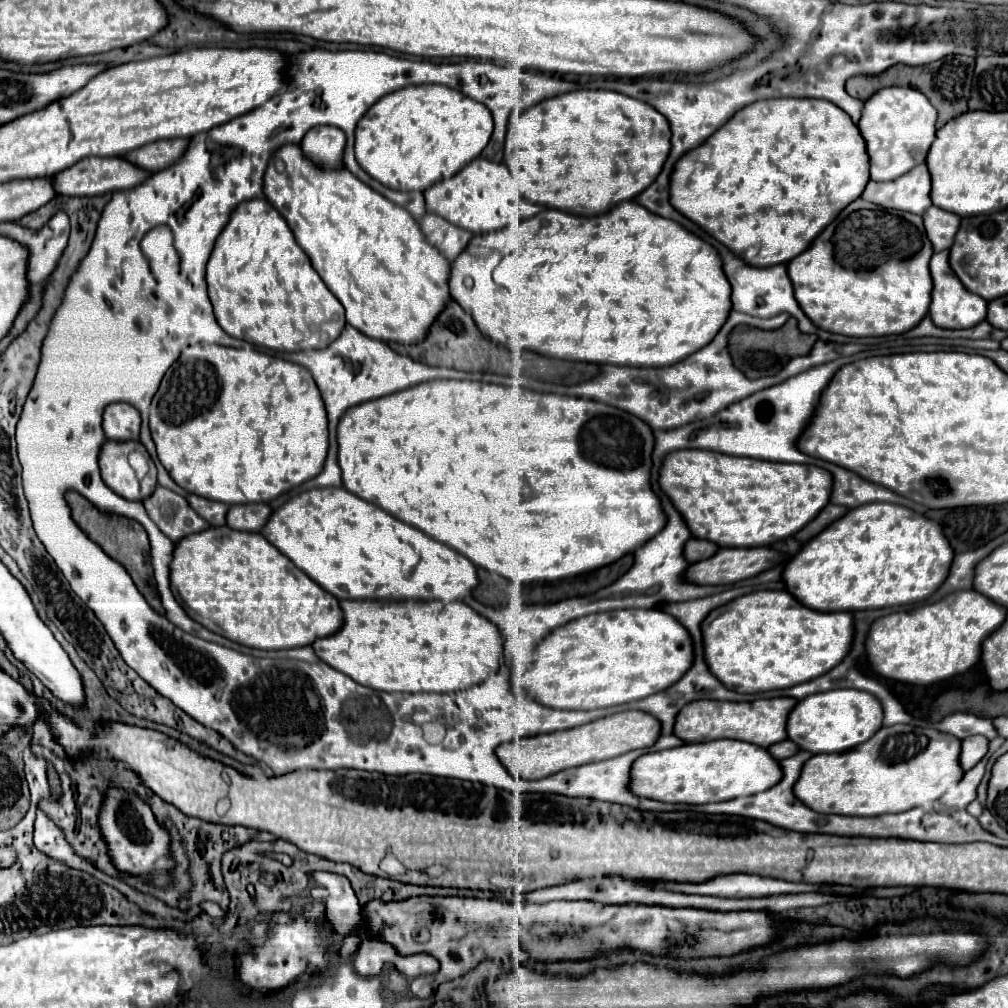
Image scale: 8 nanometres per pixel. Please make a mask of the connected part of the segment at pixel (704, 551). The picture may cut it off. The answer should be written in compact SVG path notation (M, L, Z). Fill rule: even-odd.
M690 538L686 544L684 544L684 556L690 564L698 562L698 560L706 560L710 558L714 552L718 550L716 544L710 544L708 540L698 540L698 538Z

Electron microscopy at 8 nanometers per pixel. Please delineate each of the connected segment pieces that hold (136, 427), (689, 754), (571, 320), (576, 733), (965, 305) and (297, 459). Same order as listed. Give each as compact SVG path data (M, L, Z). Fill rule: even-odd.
M112 402L104 408L102 428L110 440L138 440L140 436L140 414L126 402Z
M710 740L648 752L630 768L630 792L668 804L708 804L762 792L782 780L778 760L766 750L740 740Z
M634 200L622 202L608 210L606 214L598 216L576 216L562 210L546 208L540 214L520 220L518 224L510 224L502 230L476 234L470 238L468 246L452 260L450 264L450 296L472 316L480 332L496 344L506 346L512 352L532 350L544 356L562 358L562 360L578 360L578 362L594 362L594 364L618 364L618 366L668 366L674 362L684 360L686 356L694 354L698 348L706 346L714 334L722 328L730 314L730 282L722 272L722 262L718 260L718 252L700 240L698 236L684 230L680 224L672 220L662 220L662 216L654 216L650 210L642 208Z
M626 710L626 712L618 712L612 716L570 728L570 730L558 730L550 734L538 734L538 736L500 744L496 748L496 756L514 778L540 780L566 768L614 758L618 754L624 754L636 748L648 748L656 742L658 736L660 736L658 720L654 720L650 714L640 712L640 710Z
M948 250L936 252L930 260L934 290L932 290L932 304L930 304L930 318L940 328L972 328L978 322L986 318L986 300L980 296L974 296L970 290L964 288L964 284L954 276L950 264L948 264Z
M194 344L188 346L186 350L182 350L180 358L168 368L168 372L164 374L158 392L152 398L150 404L150 432L152 432L152 440L156 444L156 452L158 452L158 460L162 462L162 466L166 468L166 472L170 474L170 478L184 488L190 494L198 494L202 498L208 500L218 500L224 504L248 504L248 502L268 502L272 498L276 498L278 494L282 494L288 488L296 488L298 484L302 484L304 480L316 476L320 472L320 468L324 466L326 460L326 452L328 452L328 418L326 418L326 410L320 398L320 392L314 384L314 378L310 376L310 372L294 362L286 362L282 358L274 358L268 354L262 354L258 350L246 350L246 348L226 348L226 346L218 346L218 344Z

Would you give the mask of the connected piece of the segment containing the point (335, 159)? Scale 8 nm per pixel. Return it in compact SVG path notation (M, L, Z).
M314 126L302 138L302 150L320 166L342 166L346 136L336 126Z

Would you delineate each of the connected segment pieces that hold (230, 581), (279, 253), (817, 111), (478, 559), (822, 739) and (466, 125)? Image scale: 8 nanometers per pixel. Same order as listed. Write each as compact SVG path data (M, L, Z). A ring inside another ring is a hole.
M228 526L210 528L178 540L170 562L170 588L192 620L218 632L220 636L260 650L282 650L308 646L318 638L330 636L342 626L342 610L338 600L298 570L284 554L280 554L258 532L240 532Z
M264 198L240 202L232 210L232 216L216 238L212 256L208 260L206 284L216 320L222 330L234 338L246 340L256 346L266 346L280 352L318 350L332 344L346 326L342 304L312 268L310 258L296 244L286 220Z
M770 98L770 100L758 100L752 102L744 108L740 108L724 126L720 126L706 142L700 146L692 148L680 160L674 164L672 176L670 176L670 204L688 220L698 224L704 232L708 232L712 238L716 238L720 244L724 244L734 256L744 260L746 264L752 266L776 266L776 264L786 264L798 254L802 254L810 242L838 216L850 200L856 200L868 184L868 154L864 146L864 138L860 136L860 130L856 124L836 106L830 104L828 100L818 100L818 98Z
M432 380L348 408L348 412L338 422L336 438L338 438L338 466L342 470L342 486L346 490L350 490L362 500L374 502L376 506L390 512L398 520L454 548L456 552L472 560L476 566L488 572L496 572L516 584L556 582L602 568L610 562L616 562L624 554L632 552L634 548L638 548L638 544L644 544L650 536L654 536L654 532L658 532L658 528L662 528L662 524L666 524L660 500L650 488L650 468L652 468L650 454L654 446L650 426L638 420L636 416L602 402L562 394L542 394L520 386L498 386L470 380L464 382Z
M828 690L806 696L800 700L786 720L788 740L798 744L800 750L822 754L822 752L846 752L854 746L870 740L882 726L884 712L880 702L862 690Z
M406 86L372 104L354 136L356 160L374 180L394 190L424 192L480 156L492 136L492 114L484 104L448 86Z

